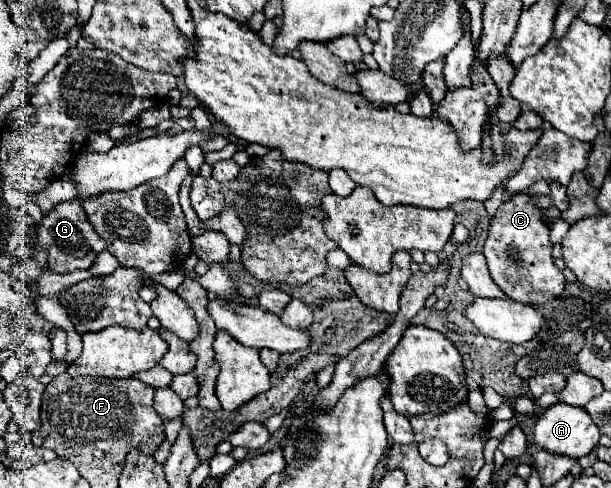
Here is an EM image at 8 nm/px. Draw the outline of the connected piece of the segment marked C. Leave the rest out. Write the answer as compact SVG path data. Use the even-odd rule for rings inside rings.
M515 195L497 209L485 241L485 257L493 281L505 295L527 305L541 305L559 297L565 287L565 277L553 263L551 247L549 223L545 221L543 211L529 197Z

